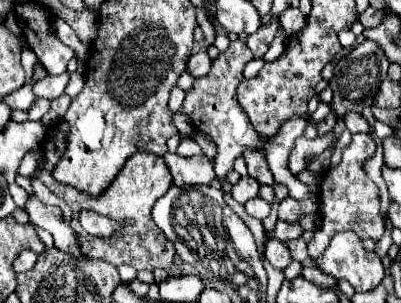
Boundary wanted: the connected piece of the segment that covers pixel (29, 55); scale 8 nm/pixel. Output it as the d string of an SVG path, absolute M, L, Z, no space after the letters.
M22 50L21 51L21 65L26 72L26 80L25 84L29 83L31 81L31 77L33 74L33 67L35 63L37 63L37 57L31 50Z

